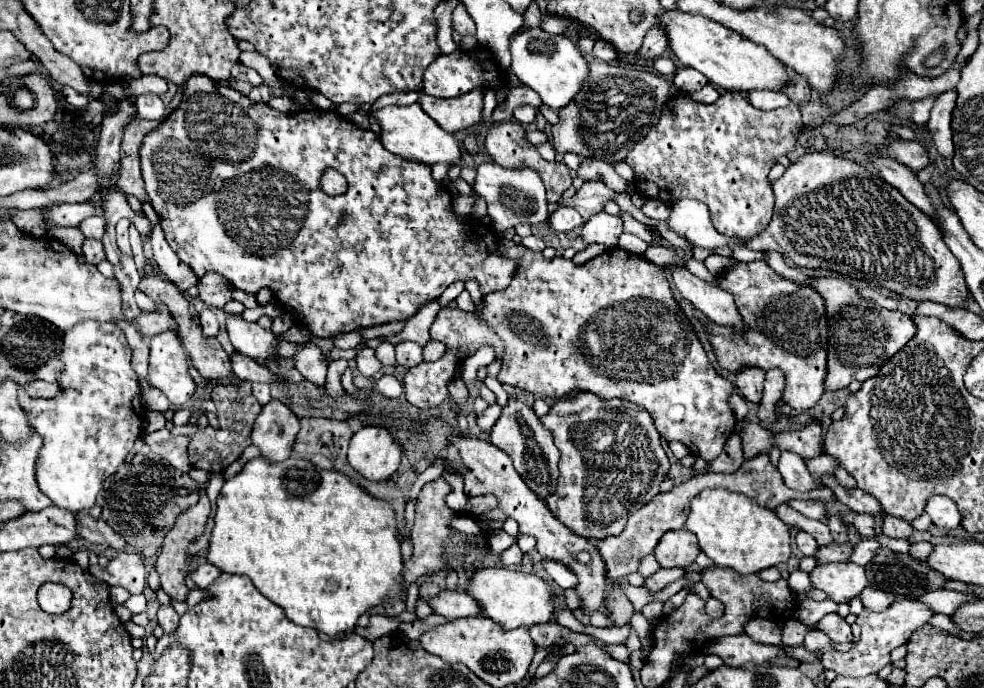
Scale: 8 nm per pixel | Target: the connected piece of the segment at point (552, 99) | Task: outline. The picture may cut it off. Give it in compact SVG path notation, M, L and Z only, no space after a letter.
M530 28L530 30L518 30L510 40L510 52L512 52L512 66L510 70L516 74L516 78L534 88L546 106L552 110L564 108L586 82L588 60L582 56L578 46L562 36L562 34L548 34L542 28Z

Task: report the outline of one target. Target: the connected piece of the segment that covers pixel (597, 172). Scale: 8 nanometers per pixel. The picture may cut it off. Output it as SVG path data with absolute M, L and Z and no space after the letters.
M584 158L584 162L578 168L578 176L582 180L600 180L606 186L610 186L610 190L614 190L614 192L626 192L626 186L628 186L624 182L624 178L618 178L612 164L594 160L594 158Z

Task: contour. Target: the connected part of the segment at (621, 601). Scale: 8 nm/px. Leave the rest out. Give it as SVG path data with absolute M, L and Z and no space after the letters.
M612 588L610 592L610 598L604 602L604 606L610 610L610 616L608 620L612 622L612 626L622 626L622 624L628 624L630 618L632 618L632 602L624 596L622 588Z

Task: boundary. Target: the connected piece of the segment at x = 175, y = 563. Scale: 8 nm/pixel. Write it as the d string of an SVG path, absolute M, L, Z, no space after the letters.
M203 494L200 496L197 504L194 504L192 508L188 508L184 514L180 514L180 516L178 516L178 520L176 520L174 528L172 528L172 530L166 534L166 538L164 538L162 552L160 552L160 556L158 556L158 560L156 560L156 570L158 570L158 574L160 574L160 582L162 582L164 592L166 592L170 598L178 600L178 602L184 602L184 600L186 600L188 588L186 588L186 584L184 584L184 576L186 576L186 574L190 574L190 572L188 572L188 570L190 570L190 566L192 566L192 564L196 564L196 560L194 560L194 558L192 558L192 560L186 560L186 550L188 550L190 542L192 542L194 538L198 538L198 536L204 532L206 518L208 518L208 514L210 514L210 512L210 501L207 495Z

